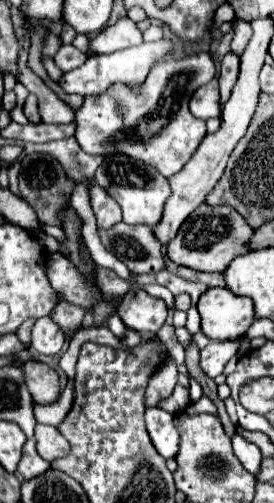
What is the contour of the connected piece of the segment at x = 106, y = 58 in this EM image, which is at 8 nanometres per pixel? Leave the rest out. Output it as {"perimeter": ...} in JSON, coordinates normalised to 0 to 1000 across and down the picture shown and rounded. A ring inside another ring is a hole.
{"perimeter":[[[580,80],[580,83],[522,83],[515,91],[427,99],[405,107],[332,111],[296,135],[274,135],[252,147],[230,147],[215,159],[215,171],[252,187],[339,191],[339,187],[383,183],[398,175],[398,167],[412,167],[412,163],[456,163],[456,167],[500,167],[507,163],[515,167],[536,155],[551,131],[573,127],[580,119],[609,115],[617,107],[631,107],[631,87],[617,80]]]}

